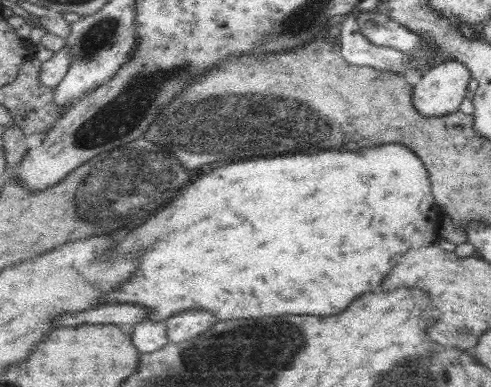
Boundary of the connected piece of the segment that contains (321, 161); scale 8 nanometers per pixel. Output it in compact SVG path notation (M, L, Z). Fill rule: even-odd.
M386 144L370 150L358 152L320 152L320 154L298 154L290 158L268 158L268 160L252 160L240 164L228 164L216 168L202 178L196 178L192 186L188 186L166 210L156 214L146 226L134 230L120 246L122 254L134 254L148 250L140 262L140 270L136 276L125 282L120 290L115 290L106 298L105 304L134 304L142 306L150 312L152 322L167 322L178 314L188 310L206 310L216 316L217 322L236 320L236 318L260 318L260 316L282 316L282 314L316 314L316 316L334 316L342 312L354 298L364 292L380 286L384 276L400 262L402 254L408 248L430 246L438 236L440 216L432 214L436 203L430 192L430 180L420 157L407 146Z

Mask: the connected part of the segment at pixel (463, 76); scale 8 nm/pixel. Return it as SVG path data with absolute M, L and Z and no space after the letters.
M446 61L427 68L413 87L414 108L424 116L440 117L460 108L472 75L460 61Z

